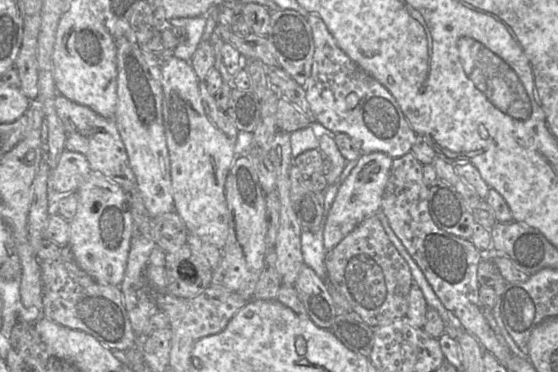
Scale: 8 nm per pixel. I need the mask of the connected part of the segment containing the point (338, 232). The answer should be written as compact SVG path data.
M382 152L363 153L348 176L339 185L336 197L326 214L322 228L327 250L336 246L365 218L377 214L389 178L393 158Z

